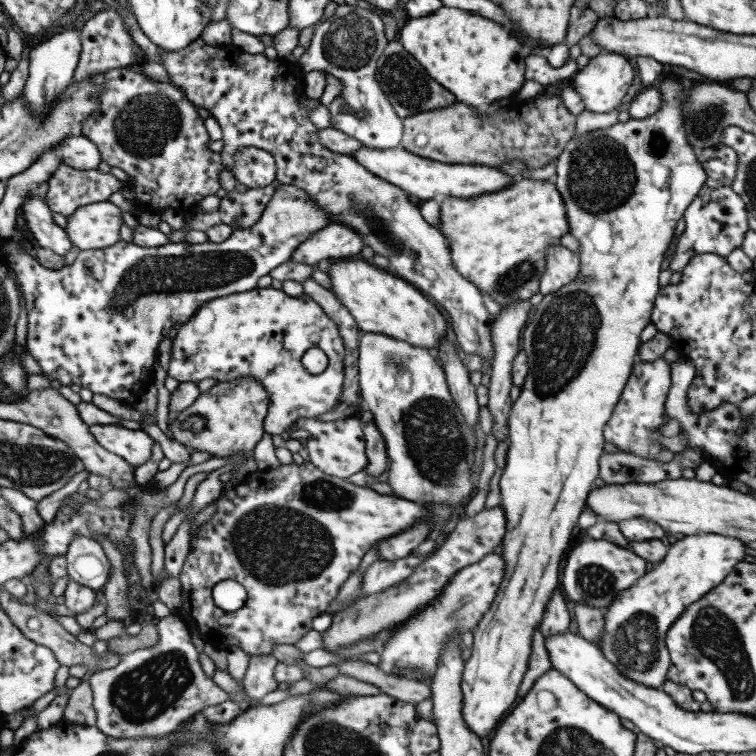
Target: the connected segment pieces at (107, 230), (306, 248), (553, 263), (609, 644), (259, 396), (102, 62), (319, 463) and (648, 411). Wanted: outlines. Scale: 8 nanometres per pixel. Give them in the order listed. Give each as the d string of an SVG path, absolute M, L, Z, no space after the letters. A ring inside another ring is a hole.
M111 201L80 206L67 217L64 228L72 244L80 250L96 250L116 244L122 228L122 209Z
M332 223L312 234L292 252L290 260L312 266L325 258L331 262L338 259L358 257L364 248L364 239L358 231L342 223Z
M562 246L546 248L546 271L540 278L539 292L552 294L570 284L580 273L580 257L577 252Z
M712 532L685 536L671 544L664 560L647 570L634 586L622 590L604 613L604 634L598 649L622 675L646 686L661 688L668 680L671 663L666 631L688 606L720 584L738 562L744 561L746 548L742 540Z
M244 375L230 381L216 383L204 391L188 408L176 415L168 425L170 434L180 444L206 450L214 456L230 457L237 452L250 454L264 436L264 420L268 415L270 393L260 379Z
M108 8L90 17L81 32L82 51L79 55L79 64L76 68L73 82L86 81L86 79L104 74L108 70L121 67L131 67L134 58L146 58L144 51L128 34L121 16L113 8Z
M348 416L332 422L318 422L316 419L300 417L292 429L308 430L313 434L312 439L306 440L305 448L309 452L310 462L325 474L347 480L348 477L367 468L366 440L359 417Z
M663 357L654 359L652 362L636 359L632 374L614 407L610 420L604 427L605 442L610 442L618 447L618 450L630 452L640 458L658 461L662 447L660 440L665 438L658 430L666 425L664 417L664 402L670 390L670 362Z

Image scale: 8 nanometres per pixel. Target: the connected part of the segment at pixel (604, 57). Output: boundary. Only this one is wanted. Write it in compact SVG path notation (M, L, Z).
M614 53L600 54L600 56L590 59L583 70L576 72L570 83L580 94L586 110L598 112L598 114L608 114L620 106L622 98L635 78L634 75L634 68L624 56Z

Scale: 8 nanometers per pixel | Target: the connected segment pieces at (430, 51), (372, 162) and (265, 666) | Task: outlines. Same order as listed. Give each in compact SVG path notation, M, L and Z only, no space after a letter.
M443 5L430 16L406 18L398 32L406 52L460 102L479 108L503 104L526 80L523 44L500 24L468 10Z
M398 146L391 149L369 149L360 147L353 157L374 176L402 188L406 193L428 201L445 197L468 198L478 196L490 191L496 191L514 183L514 178L504 174L498 166L484 166L482 164L443 163L429 158L422 158L412 154L404 147Z
M252 655L241 683L246 694L252 699L260 700L268 692L275 690L279 684L274 679L277 660L274 655Z

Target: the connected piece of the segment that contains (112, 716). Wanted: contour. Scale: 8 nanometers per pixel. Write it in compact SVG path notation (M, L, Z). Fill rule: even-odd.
M173 613L160 619L157 629L159 639L156 644L121 655L117 666L96 671L89 678L93 708L97 714L95 725L106 736L166 736L189 716L230 697L202 670L186 621Z

